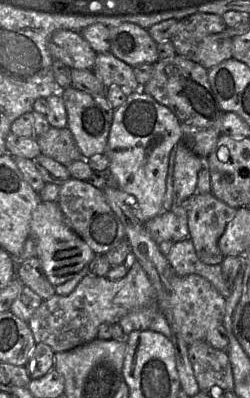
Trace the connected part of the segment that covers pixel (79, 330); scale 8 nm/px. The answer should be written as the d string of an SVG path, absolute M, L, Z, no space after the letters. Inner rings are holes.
M132 259L127 274L113 281L108 277L86 275L72 293L66 296L54 294L44 300L27 322L37 343L50 346L54 352L71 350L97 339L99 326L114 324L127 313L156 302L156 291L139 261Z

